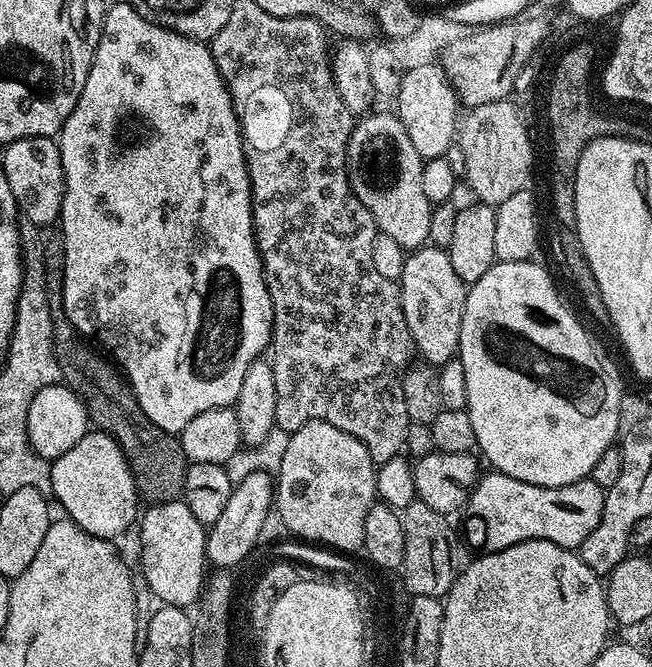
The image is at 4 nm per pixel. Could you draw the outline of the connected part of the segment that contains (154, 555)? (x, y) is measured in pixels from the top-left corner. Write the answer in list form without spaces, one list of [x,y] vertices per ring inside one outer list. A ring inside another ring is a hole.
[[[179,499],[167,500],[164,504],[152,504],[145,512],[143,509],[138,520],[139,528],[140,568],[148,583],[147,591],[162,598],[164,605],[172,604],[175,608],[187,610],[190,602],[199,595],[206,577],[208,537],[205,525],[200,524],[198,518],[190,514],[190,506]]]

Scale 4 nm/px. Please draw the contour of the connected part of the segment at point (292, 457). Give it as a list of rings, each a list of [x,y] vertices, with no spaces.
[[[311,420],[306,422],[297,432],[289,435],[289,442],[286,445],[286,452],[282,455],[281,466],[279,471],[275,473],[274,482],[274,512],[280,520],[285,524],[287,531],[292,536],[298,532],[302,533],[302,537],[307,541],[309,536],[314,537],[312,542],[316,546],[327,546],[329,549],[337,550],[341,548],[344,552],[359,553],[364,546],[364,531],[366,530],[366,514],[371,510],[373,504],[377,503],[378,497],[376,492],[376,471],[377,465],[372,463],[372,455],[366,450],[366,446],[362,446],[362,442],[358,442],[358,438],[354,438],[354,434],[346,434],[346,430],[338,430],[338,426],[330,426],[330,422],[322,422],[321,420]]]

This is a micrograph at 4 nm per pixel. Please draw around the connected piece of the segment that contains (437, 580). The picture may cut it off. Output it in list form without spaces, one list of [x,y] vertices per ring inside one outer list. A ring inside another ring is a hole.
[[[413,500],[400,512],[402,530],[406,538],[406,550],[402,565],[403,588],[412,596],[447,596],[458,575],[458,564],[452,561],[452,536],[448,533],[445,513],[430,510],[426,502]]]

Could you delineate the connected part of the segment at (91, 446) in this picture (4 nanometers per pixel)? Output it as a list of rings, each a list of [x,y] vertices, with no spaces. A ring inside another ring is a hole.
[[[89,430],[66,454],[51,461],[52,496],[65,508],[67,519],[103,540],[115,541],[138,520],[138,493],[130,466],[114,438]]]

